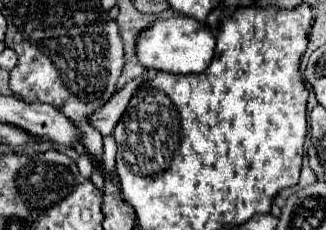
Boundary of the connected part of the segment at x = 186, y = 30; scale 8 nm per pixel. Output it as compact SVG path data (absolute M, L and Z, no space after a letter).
M177 16L169 20L157 20L149 26L137 40L137 56L145 68L171 72L171 74L189 74L203 72L215 54L215 34L205 22L195 18Z

